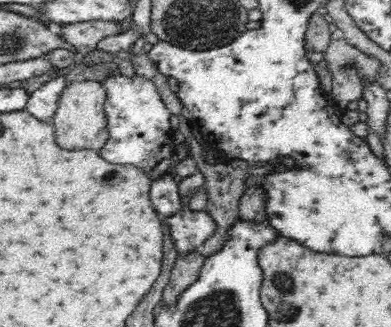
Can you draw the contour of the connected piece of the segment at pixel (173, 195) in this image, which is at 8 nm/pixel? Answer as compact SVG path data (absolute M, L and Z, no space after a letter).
M171 171L152 181L150 192L153 208L161 216L170 217L181 211L181 196L178 191L178 183L173 179Z

